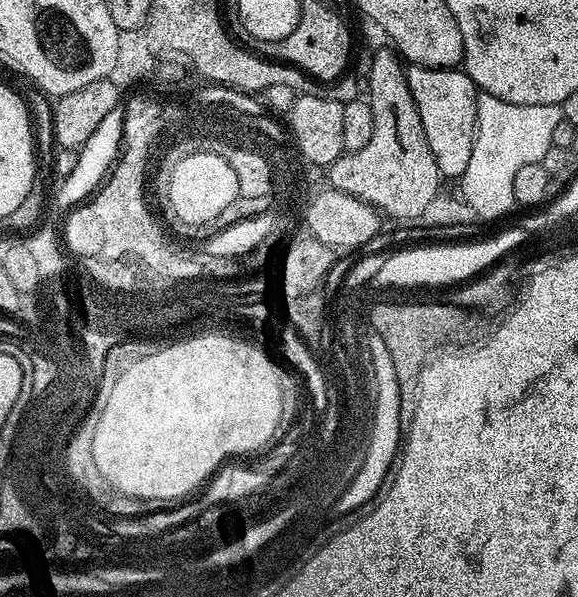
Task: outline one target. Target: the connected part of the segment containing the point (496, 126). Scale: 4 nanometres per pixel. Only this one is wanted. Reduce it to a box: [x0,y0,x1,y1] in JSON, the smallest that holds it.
[460,94,562,221]

